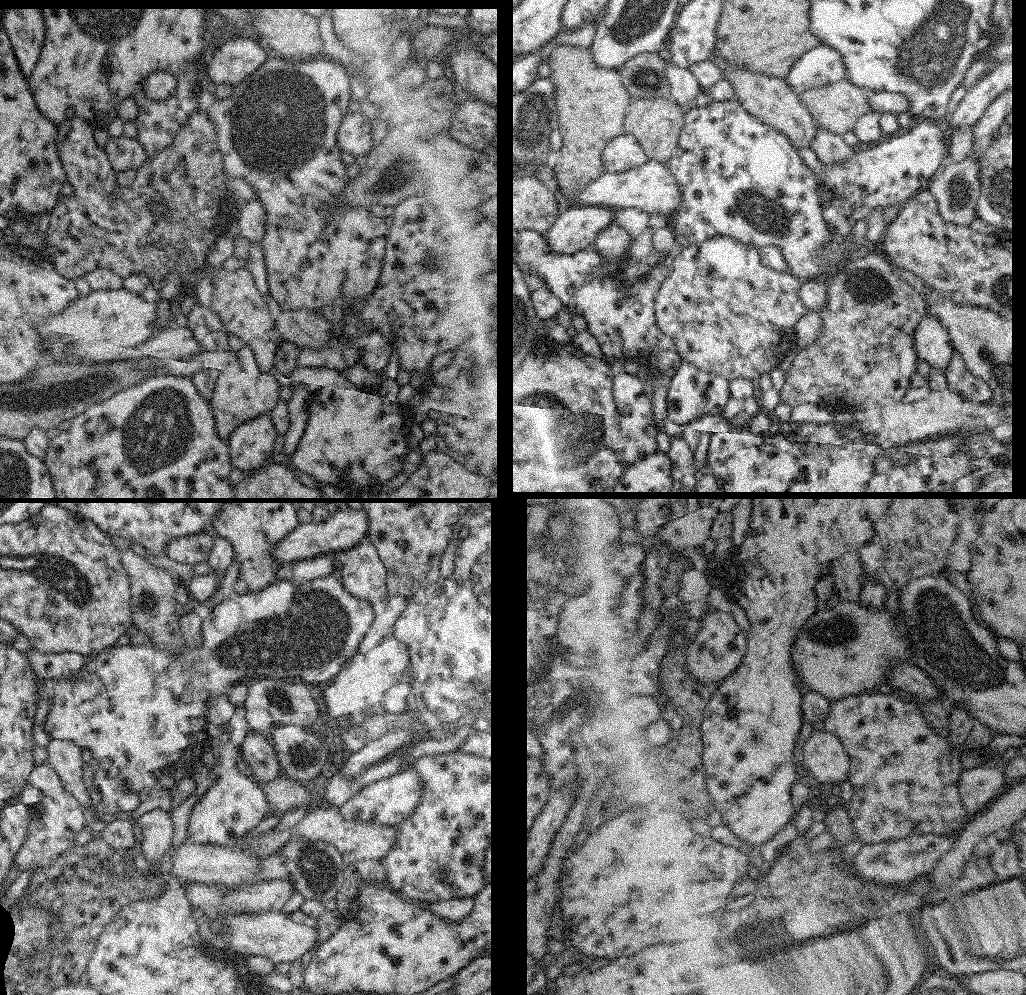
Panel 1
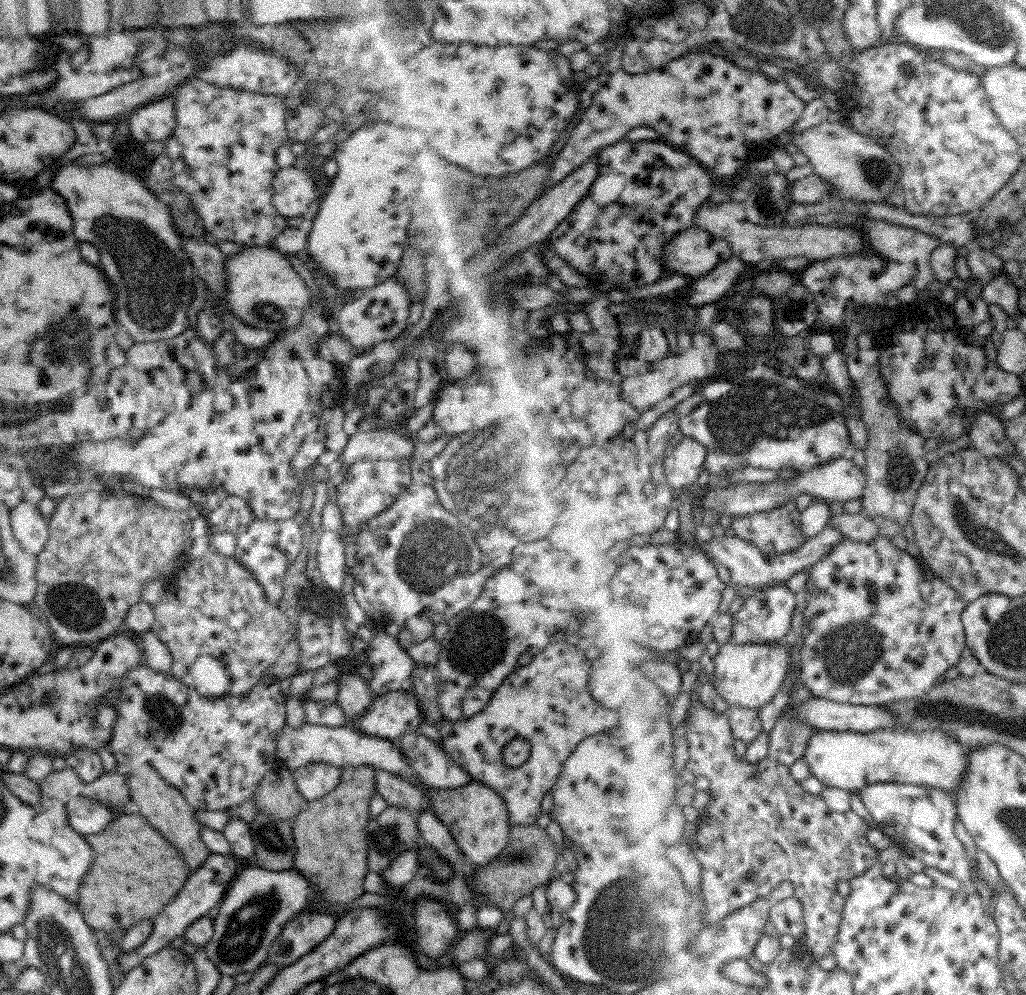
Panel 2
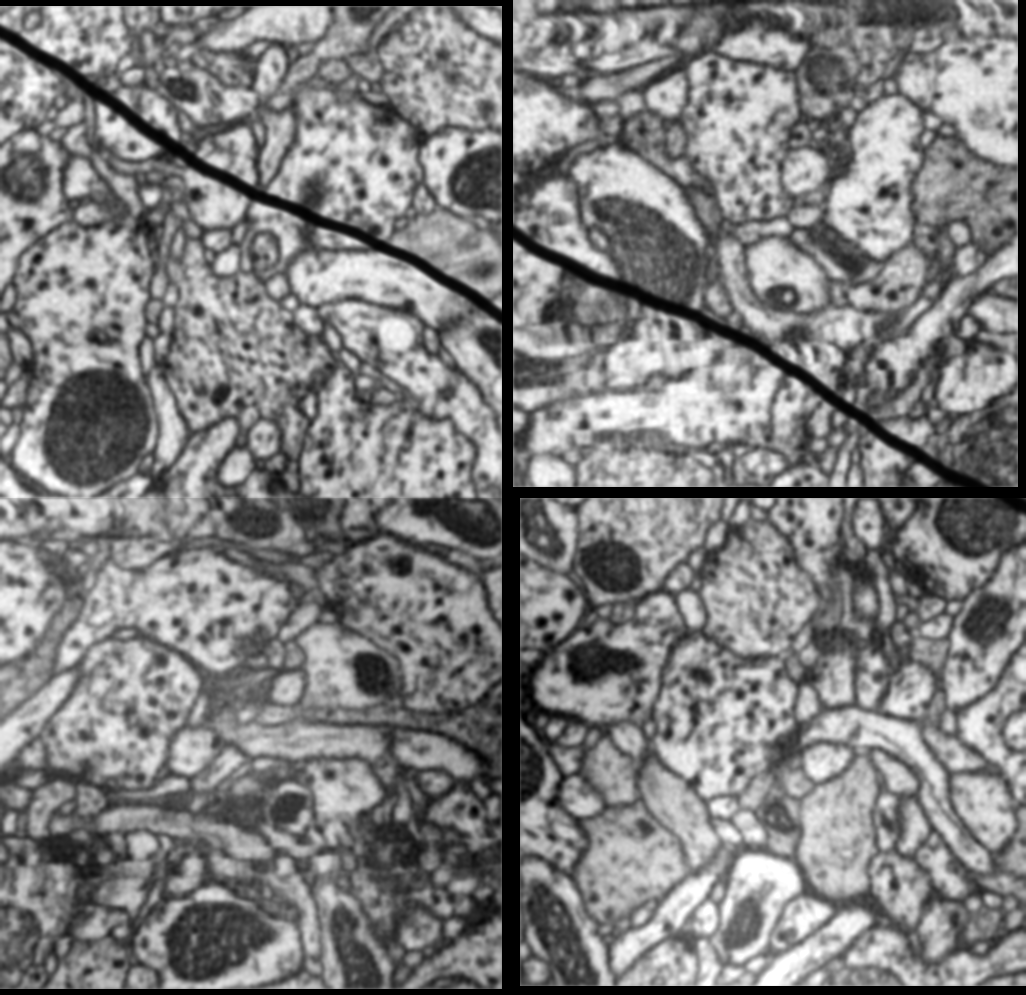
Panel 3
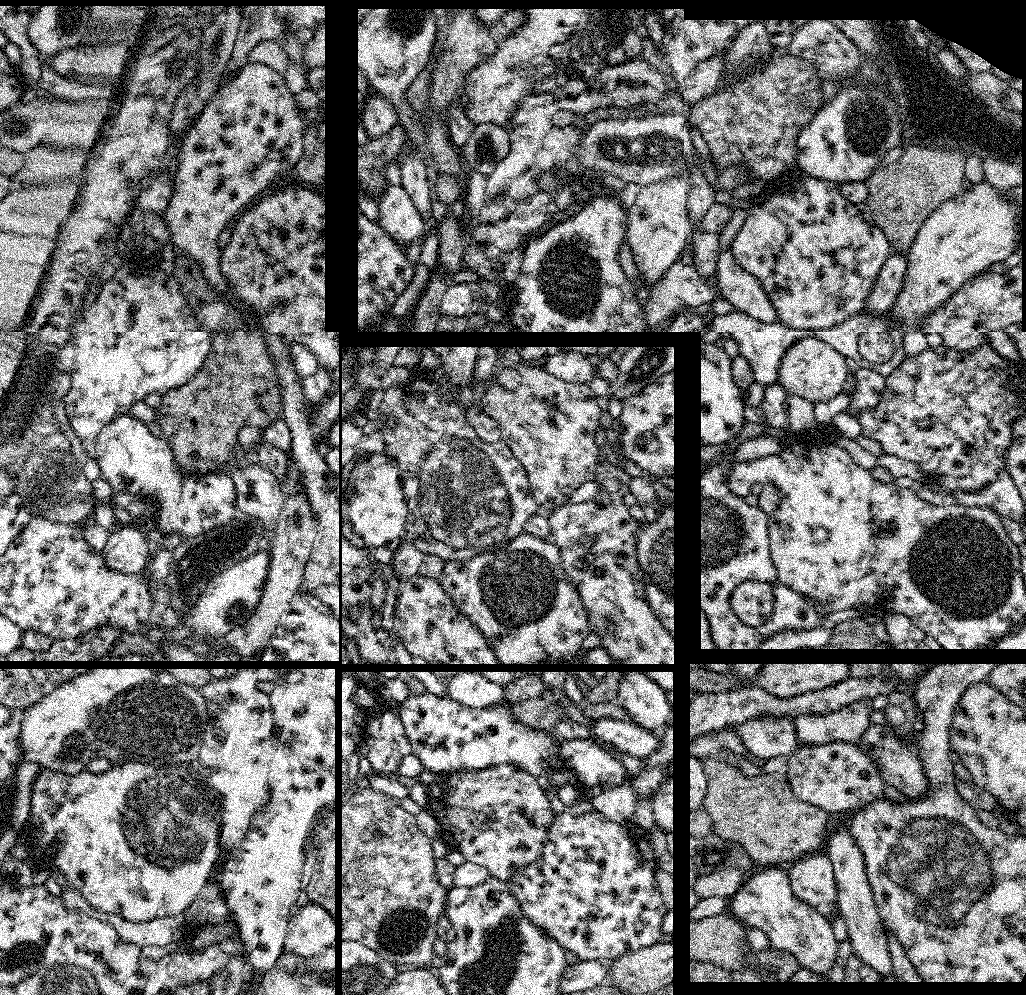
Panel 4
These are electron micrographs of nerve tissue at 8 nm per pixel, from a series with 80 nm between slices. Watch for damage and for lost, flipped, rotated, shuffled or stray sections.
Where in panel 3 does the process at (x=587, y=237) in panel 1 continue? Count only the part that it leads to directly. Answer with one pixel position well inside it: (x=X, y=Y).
(x=911, y=689)

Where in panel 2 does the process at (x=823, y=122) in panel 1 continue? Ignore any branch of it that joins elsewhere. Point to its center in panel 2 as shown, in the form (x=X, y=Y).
(x=64, y=793)

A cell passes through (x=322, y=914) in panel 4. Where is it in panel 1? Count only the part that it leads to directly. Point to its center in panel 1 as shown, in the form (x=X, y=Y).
(x=930, y=342)

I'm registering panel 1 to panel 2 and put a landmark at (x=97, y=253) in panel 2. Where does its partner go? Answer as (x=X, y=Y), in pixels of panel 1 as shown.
(x=998, y=648)

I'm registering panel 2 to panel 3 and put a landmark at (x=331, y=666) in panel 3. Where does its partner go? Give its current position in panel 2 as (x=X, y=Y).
(x=838, y=169)

